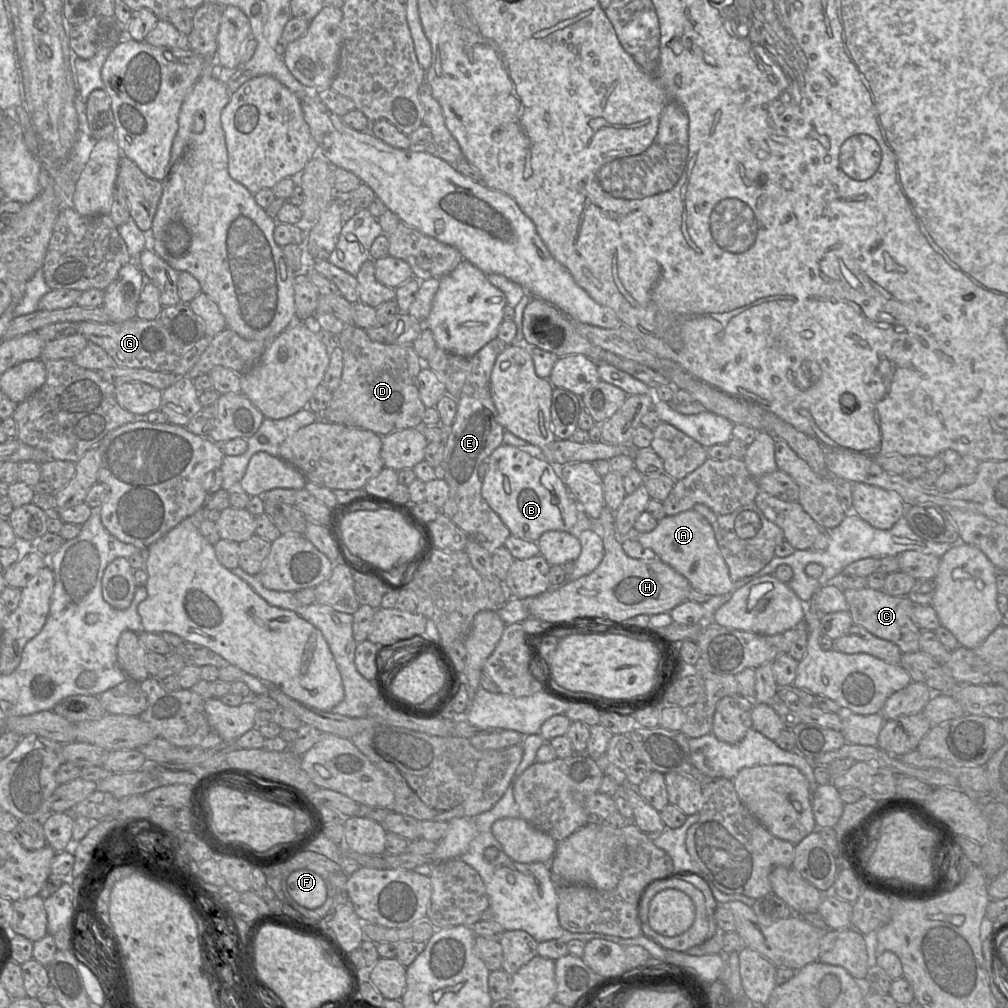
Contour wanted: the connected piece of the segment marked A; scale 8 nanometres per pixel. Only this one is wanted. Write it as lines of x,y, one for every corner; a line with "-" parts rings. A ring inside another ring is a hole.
694,509
664,517
650,532
640,533
632,530
631,535
624,538
634,538
644,548
654,551
661,561
683,575
693,589
709,596
732,592
734,582
730,578
713,528
708,520

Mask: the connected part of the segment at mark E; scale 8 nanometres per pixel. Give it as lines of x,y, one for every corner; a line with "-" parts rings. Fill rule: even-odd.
496,337
470,358
471,371
457,401
457,413
454,422
447,429
444,459
440,464
445,470
444,480
449,486
449,496
442,506
441,512
455,523
469,539
477,541
491,555
497,548
504,545
505,540
511,533
498,514
483,498
481,494
482,480
479,478
478,469
482,461
487,459
496,448
503,444
504,428
497,421
497,410
490,394
490,378
498,355
507,346
507,344

